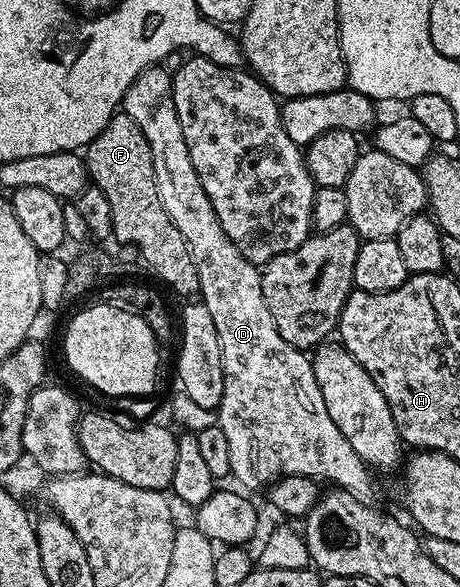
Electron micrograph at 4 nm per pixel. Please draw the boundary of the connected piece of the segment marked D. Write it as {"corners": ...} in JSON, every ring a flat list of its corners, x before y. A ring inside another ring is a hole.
{"corners":[[157,65,140,72,140,76,132,80,128,92,123,96,121,109,132,120,136,120,140,132,144,132,144,139,151,149,152,166,155,169,156,187,160,192,161,203,191,250,192,260,195,261,196,270,199,272,200,301,208,308,212,324,216,324,224,372,224,396,220,396,216,425,224,428,224,436,228,440,233,481,238,481,237,485,243,491,251,492,250,490,258,490,261,486,269,487,280,478,299,474,322,484,330,482,326,484,344,489,364,504,374,506,375,475,371,467,367,466,360,456,356,456,356,452,352,452,352,444,344,440,344,432,340,432,332,416,328,416,328,408,324,408,324,396,320,396,320,384,316,384,313,361,303,351,288,344,284,336,280,336,272,320,272,312,268,312,268,304,264,304,259,267,252,265,240,252,240,248,236,248,236,244,228,240,224,228,220,226,220,220,216,220,212,200,208,200,204,184,200,184,200,176,196,176,196,168,192,168,188,144,184,144,180,116,176,116,171,71,162,69,166,68]]}

